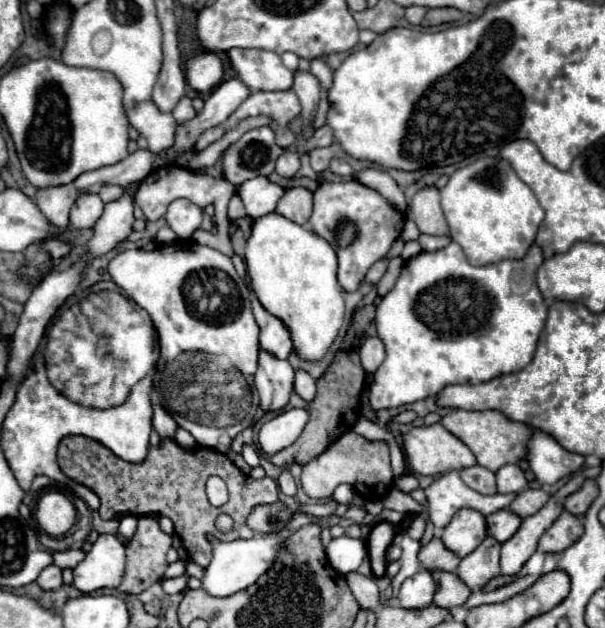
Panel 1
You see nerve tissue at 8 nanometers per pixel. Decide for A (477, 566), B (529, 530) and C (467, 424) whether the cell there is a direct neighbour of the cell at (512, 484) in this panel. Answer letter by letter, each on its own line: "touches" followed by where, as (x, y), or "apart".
A: apart
B: apart
C: touches (506, 464)

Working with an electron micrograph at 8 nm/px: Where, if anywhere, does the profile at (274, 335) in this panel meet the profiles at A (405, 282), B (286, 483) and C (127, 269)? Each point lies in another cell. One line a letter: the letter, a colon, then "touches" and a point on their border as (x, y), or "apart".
A: apart
B: apart
C: touches (255, 321)

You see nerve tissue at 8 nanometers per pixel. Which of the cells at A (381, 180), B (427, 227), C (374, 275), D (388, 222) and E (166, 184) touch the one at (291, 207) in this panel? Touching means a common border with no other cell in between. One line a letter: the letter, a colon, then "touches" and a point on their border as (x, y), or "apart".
A: apart
B: apart
C: apart
D: touches (312, 209)
E: apart

